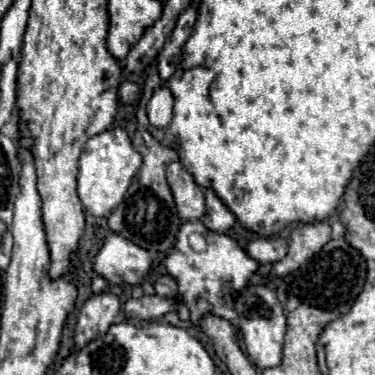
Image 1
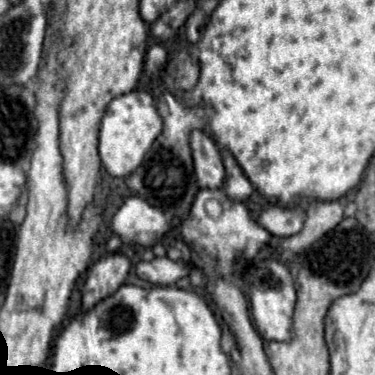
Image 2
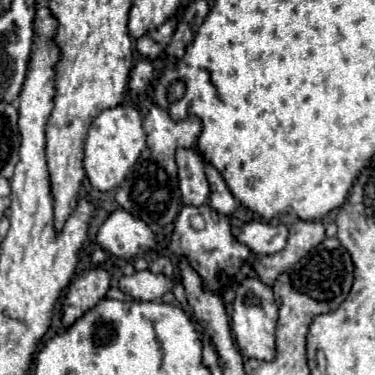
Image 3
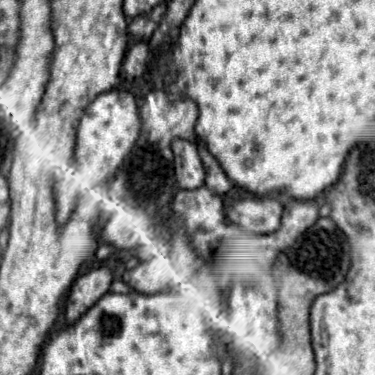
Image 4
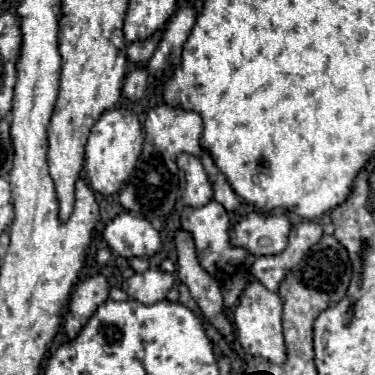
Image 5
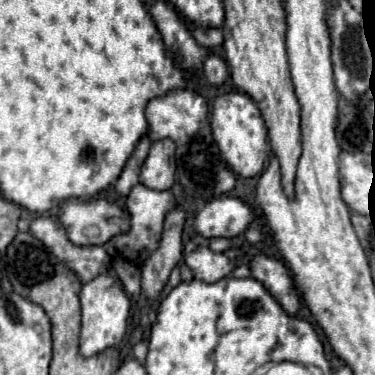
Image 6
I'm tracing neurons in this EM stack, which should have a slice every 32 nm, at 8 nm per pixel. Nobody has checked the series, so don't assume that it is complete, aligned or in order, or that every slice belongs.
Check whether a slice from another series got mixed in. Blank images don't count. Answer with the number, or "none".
none

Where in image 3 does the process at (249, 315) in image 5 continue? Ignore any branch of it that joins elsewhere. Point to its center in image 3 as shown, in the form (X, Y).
(255, 310)

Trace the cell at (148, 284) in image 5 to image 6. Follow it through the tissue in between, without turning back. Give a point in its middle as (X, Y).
(209, 267)

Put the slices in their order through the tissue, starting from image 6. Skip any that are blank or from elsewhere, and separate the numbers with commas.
6, 5, 4, 3, 2, 1

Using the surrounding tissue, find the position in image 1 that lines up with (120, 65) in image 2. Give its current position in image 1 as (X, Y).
(94, 104)

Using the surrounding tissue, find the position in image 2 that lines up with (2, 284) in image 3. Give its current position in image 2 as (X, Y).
(21, 272)

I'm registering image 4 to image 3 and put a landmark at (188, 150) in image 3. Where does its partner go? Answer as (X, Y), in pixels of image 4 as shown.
(183, 138)

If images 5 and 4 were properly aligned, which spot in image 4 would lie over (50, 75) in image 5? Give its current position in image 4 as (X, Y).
(44, 58)

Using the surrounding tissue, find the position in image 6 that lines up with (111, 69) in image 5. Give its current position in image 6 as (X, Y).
(238, 51)

